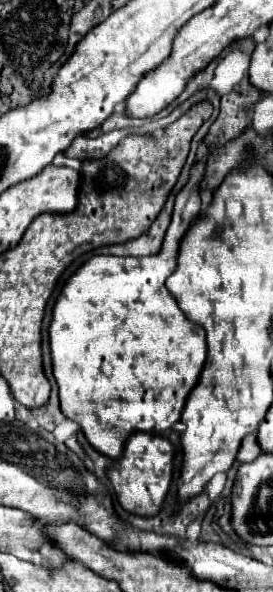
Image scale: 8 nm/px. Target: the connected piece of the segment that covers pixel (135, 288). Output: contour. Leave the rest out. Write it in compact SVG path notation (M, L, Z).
M197 160L191 168L189 182L177 194L173 220L159 256L93 256L67 280L53 308L49 346L53 356L53 376L59 384L61 412L79 424L87 442L99 454L111 460L119 460L123 456L125 442L133 432L163 434L181 420L183 402L199 380L199 370L207 358L205 330L185 316L173 294L165 288L167 276L173 274L177 266L175 258L179 242L201 212L199 186L205 178L205 168L207 160Z

